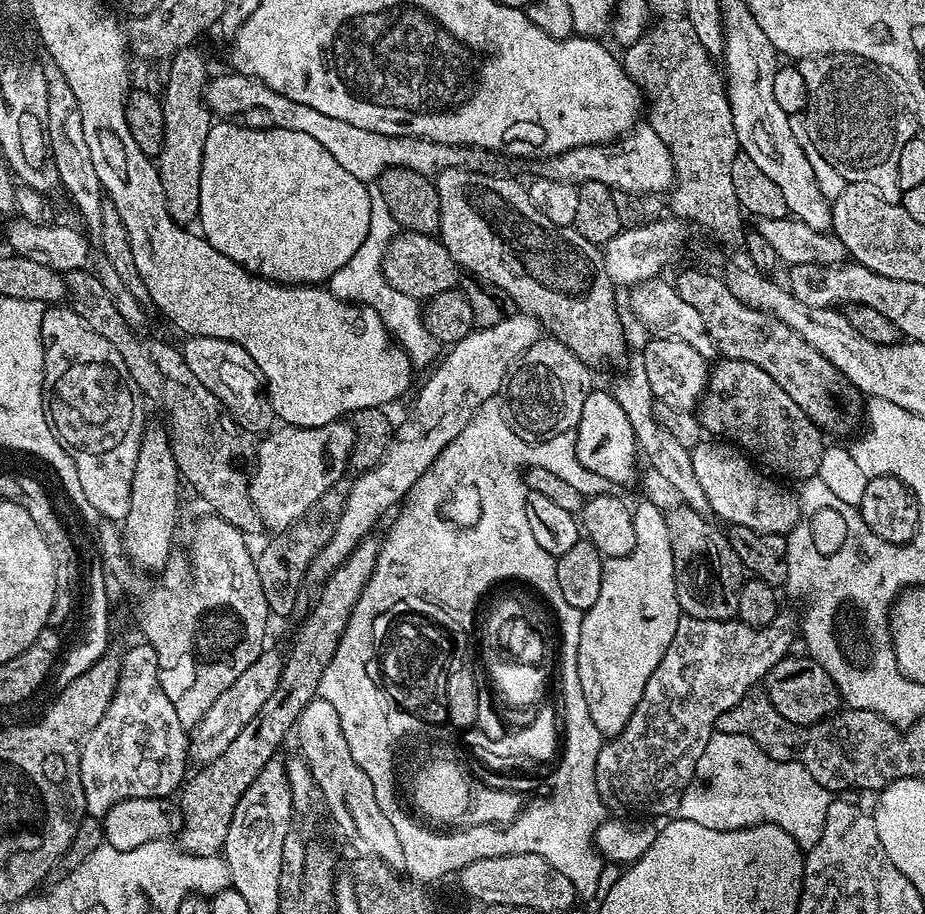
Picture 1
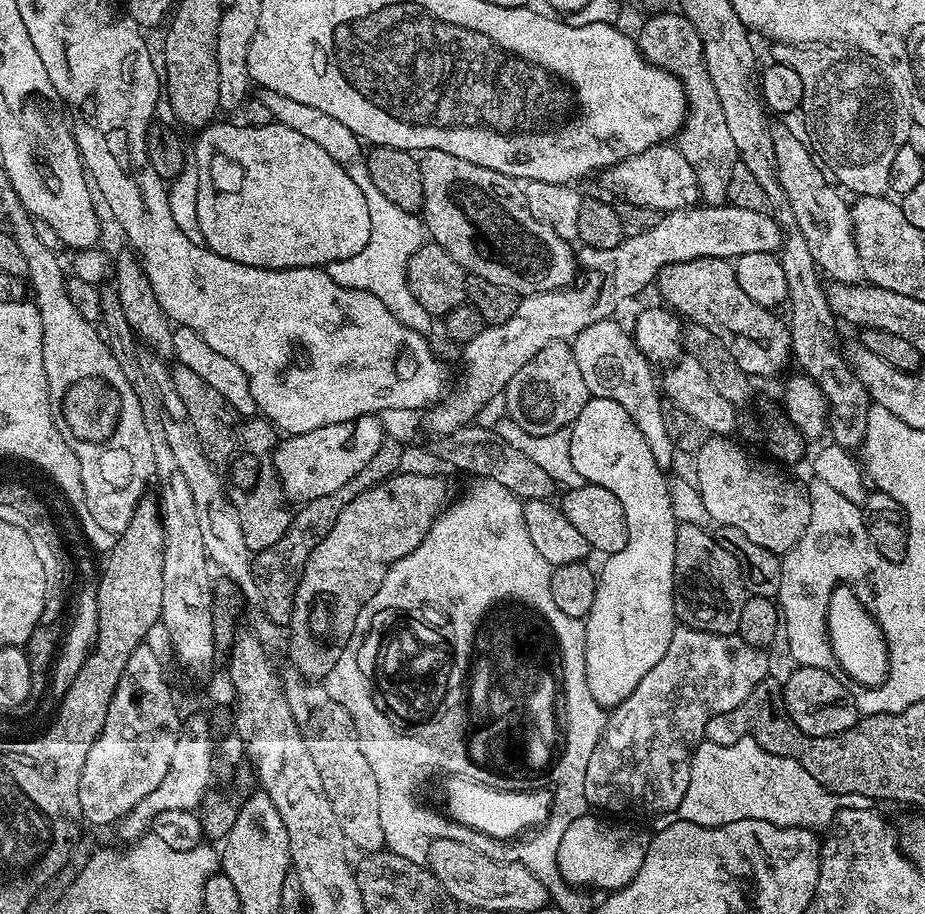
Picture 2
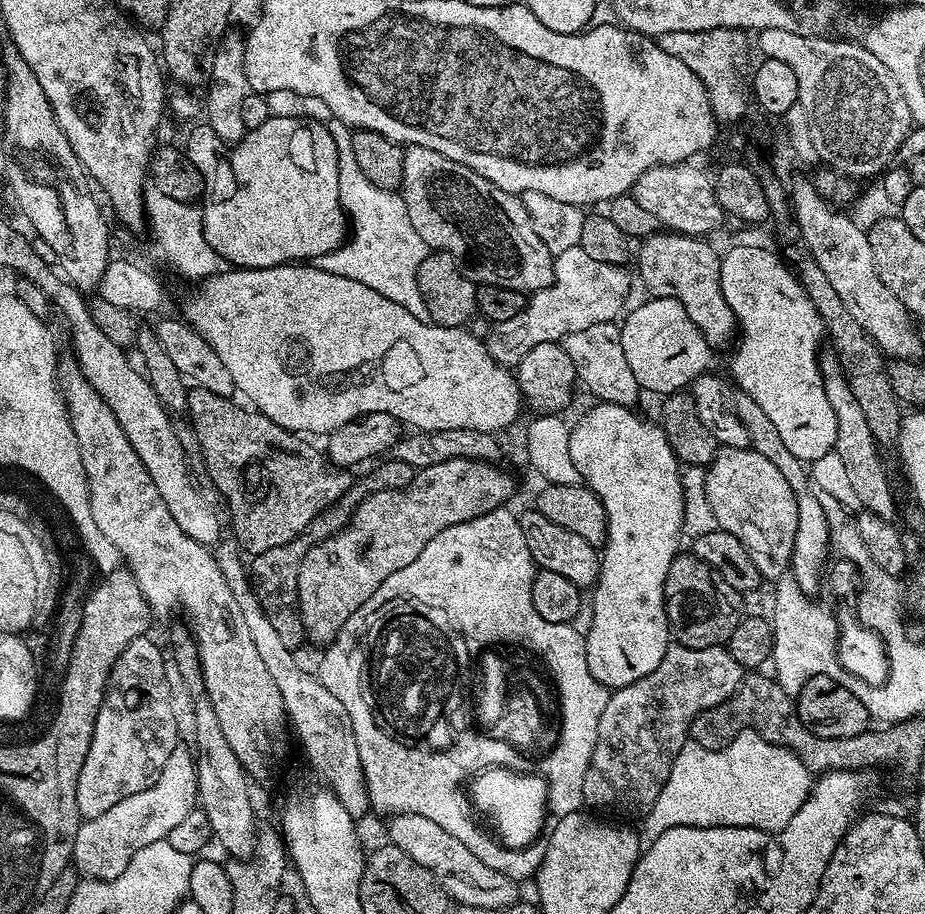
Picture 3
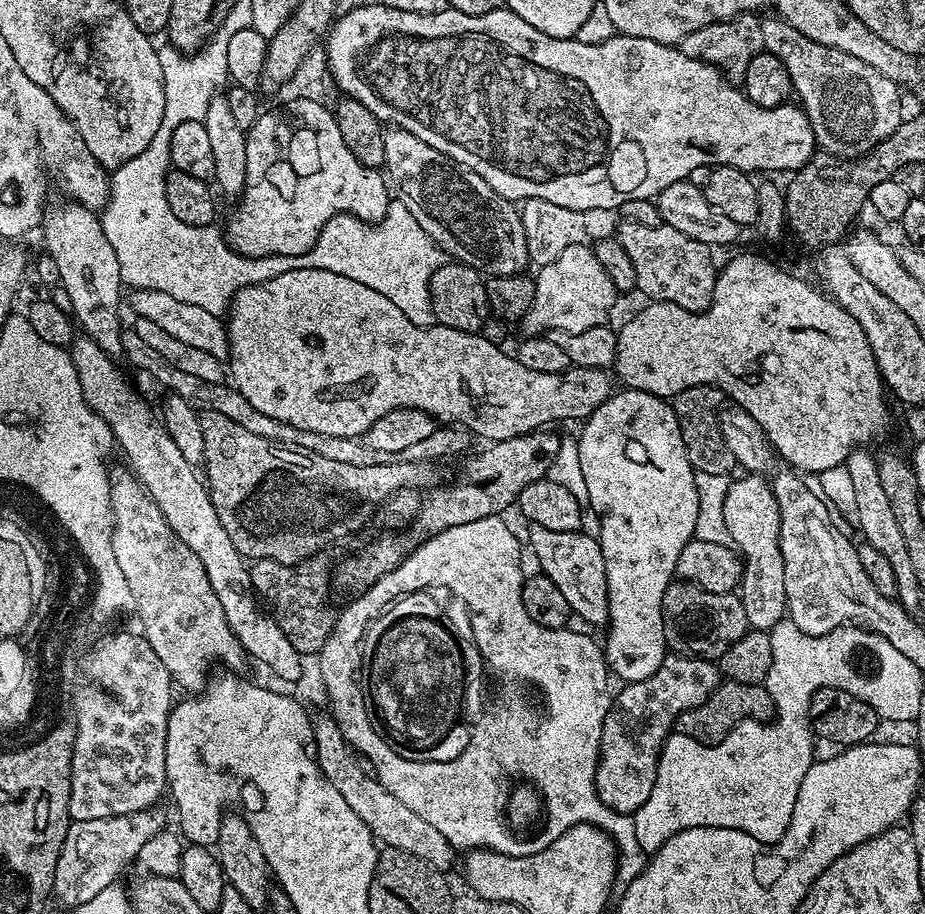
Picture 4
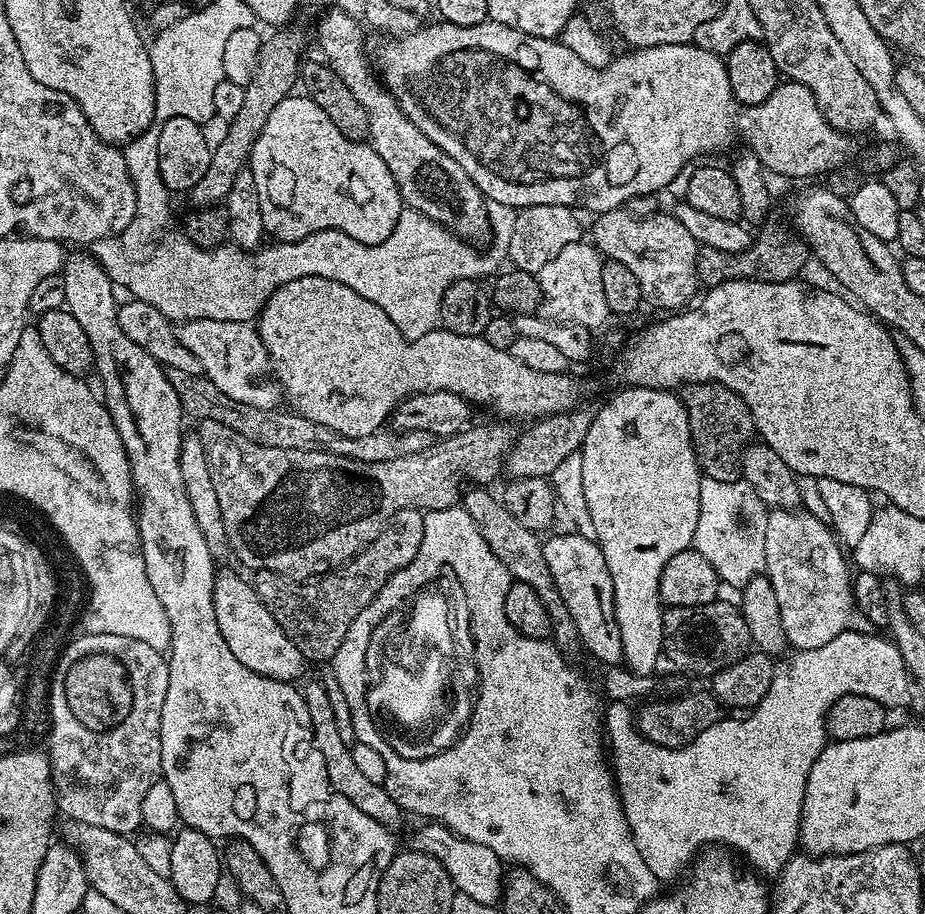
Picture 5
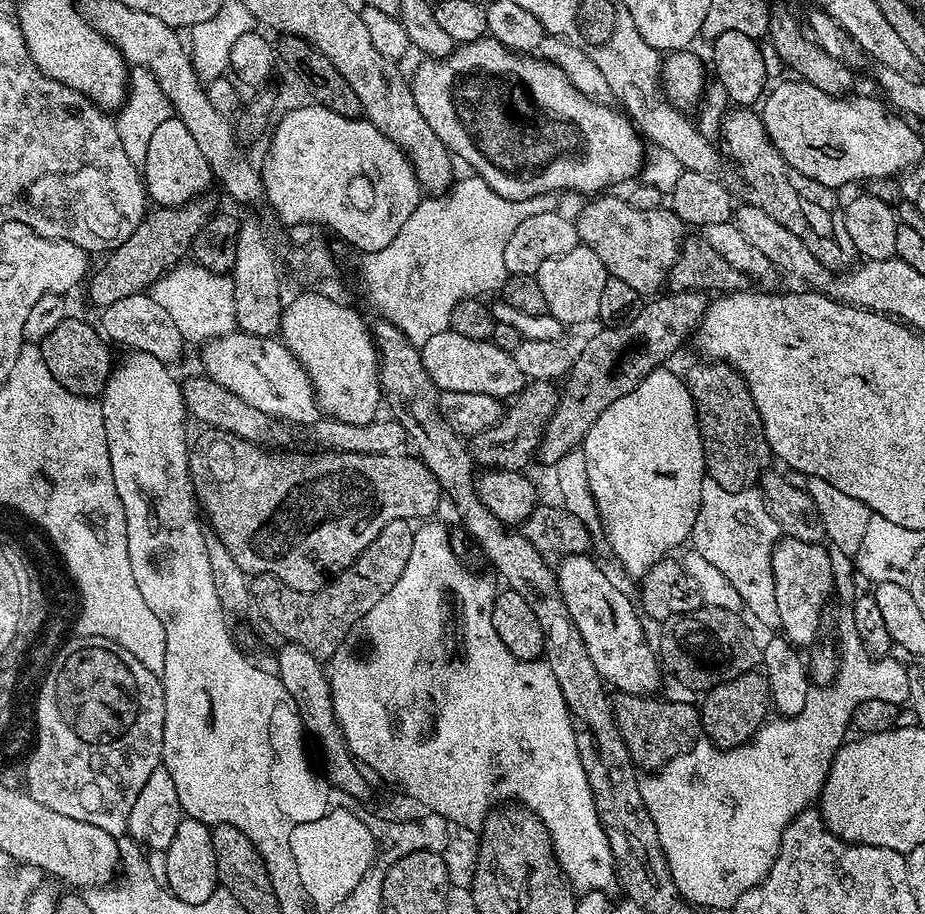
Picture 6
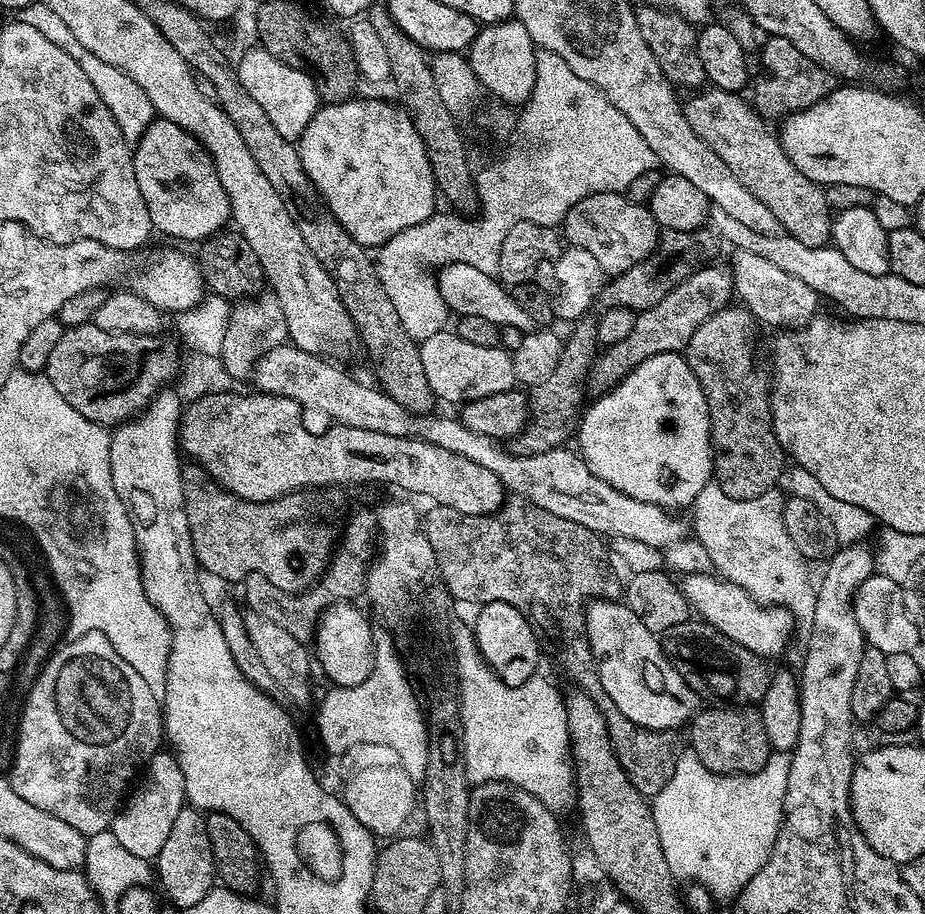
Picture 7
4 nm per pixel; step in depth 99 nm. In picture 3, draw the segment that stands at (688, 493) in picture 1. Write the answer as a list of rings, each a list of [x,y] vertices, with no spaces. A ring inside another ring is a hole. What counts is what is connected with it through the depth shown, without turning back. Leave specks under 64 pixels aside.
[[[595,323],[586,330],[568,332],[562,341],[570,362],[574,362],[577,381],[585,384],[601,403],[635,407],[638,396],[642,394],[640,383],[622,351],[619,327],[614,323]]]

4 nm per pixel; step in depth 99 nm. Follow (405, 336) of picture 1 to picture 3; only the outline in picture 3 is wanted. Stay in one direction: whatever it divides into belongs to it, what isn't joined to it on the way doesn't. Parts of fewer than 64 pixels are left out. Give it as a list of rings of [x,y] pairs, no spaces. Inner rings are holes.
[[[336,122],[331,125],[331,130],[338,149],[340,207],[350,217],[350,239],[335,248],[333,252],[328,252],[315,260],[315,267],[326,270],[330,274],[338,274],[342,278],[354,278],[354,282],[362,282],[362,286],[370,286],[370,290],[378,290],[378,294],[382,294],[390,302],[398,302],[403,308],[410,310],[410,314],[423,317],[427,313],[429,303],[425,289],[422,287],[422,280],[416,275],[419,274],[424,259],[430,255],[428,243],[414,228],[403,195],[399,191],[391,192],[374,186],[374,182],[370,182],[370,178],[366,178],[366,174],[362,172],[362,166],[358,166],[358,158],[354,156],[352,149],[353,129],[347,124]]]

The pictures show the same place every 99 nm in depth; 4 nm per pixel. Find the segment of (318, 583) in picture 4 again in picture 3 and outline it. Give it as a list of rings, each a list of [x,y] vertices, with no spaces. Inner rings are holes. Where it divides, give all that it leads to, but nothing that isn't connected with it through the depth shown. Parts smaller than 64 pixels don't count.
[[[384,458],[375,465],[373,472],[368,472],[364,477],[353,479],[352,485],[318,518],[301,536],[296,536],[286,546],[274,546],[274,550],[257,552],[250,560],[250,579],[252,588],[256,592],[258,602],[262,606],[264,616],[270,618],[270,623],[274,626],[275,632],[282,638],[282,642],[288,648],[299,649],[300,643],[305,643],[304,627],[302,626],[302,614],[300,613],[300,603],[298,602],[298,570],[302,558],[306,558],[306,550],[310,550],[318,542],[322,542],[327,536],[340,531],[349,523],[350,517],[355,512],[356,507],[370,494],[381,492],[382,490],[398,490],[410,486],[410,482],[416,476],[417,469],[408,462],[391,460]]]

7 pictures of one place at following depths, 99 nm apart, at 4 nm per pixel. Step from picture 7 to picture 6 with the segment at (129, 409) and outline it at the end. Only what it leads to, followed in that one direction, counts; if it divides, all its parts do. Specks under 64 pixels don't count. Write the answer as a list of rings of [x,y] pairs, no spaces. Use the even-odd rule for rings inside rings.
[[[64,319],[44,340],[41,340],[38,347],[46,367],[50,369],[50,374],[58,378],[63,388],[79,396],[96,398],[108,385],[108,376],[112,373],[114,359],[112,360],[113,349],[109,341],[93,325],[92,328],[84,320]]]

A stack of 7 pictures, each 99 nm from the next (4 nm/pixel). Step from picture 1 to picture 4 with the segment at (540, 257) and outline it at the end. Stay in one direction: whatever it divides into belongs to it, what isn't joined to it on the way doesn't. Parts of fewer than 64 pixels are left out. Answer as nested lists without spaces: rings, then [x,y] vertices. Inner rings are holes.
[[[389,127],[384,133],[386,154],[384,164],[389,177],[396,179],[400,187],[398,198],[414,214],[414,222],[426,230],[426,234],[443,250],[445,257],[473,268],[478,274],[490,276],[518,276],[529,267],[526,234],[520,221],[517,205],[513,201],[502,198],[474,170],[456,164],[449,156],[434,150],[434,146],[426,146],[422,138],[414,138],[410,130]]]

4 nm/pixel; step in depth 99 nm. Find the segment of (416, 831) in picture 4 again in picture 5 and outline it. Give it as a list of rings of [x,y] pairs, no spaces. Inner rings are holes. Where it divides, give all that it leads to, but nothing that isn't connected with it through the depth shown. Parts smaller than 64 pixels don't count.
[[[320,684],[303,685],[302,691],[306,710],[310,710],[314,742],[318,746],[318,754],[322,754],[322,762],[326,762],[326,774],[332,790],[342,794],[342,798],[354,802],[354,806],[358,806],[358,810],[362,810],[362,814],[366,814],[366,818],[374,818],[374,822],[382,822],[382,826],[387,828],[399,829],[402,809],[393,798],[390,798],[383,783],[379,779],[371,780],[360,769],[359,762],[352,757],[352,752],[348,749],[343,734],[340,733],[340,724],[336,721],[336,708],[332,705],[331,694]]]

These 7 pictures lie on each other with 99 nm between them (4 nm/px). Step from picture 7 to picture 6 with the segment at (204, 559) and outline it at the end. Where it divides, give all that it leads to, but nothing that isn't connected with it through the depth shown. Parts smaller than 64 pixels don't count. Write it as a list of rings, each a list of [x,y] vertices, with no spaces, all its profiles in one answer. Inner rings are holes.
[[[204,430],[204,433],[200,437],[193,439],[190,444],[190,451],[188,453],[188,479],[192,481],[192,491],[198,501],[199,507],[202,509],[203,515],[206,517],[208,515],[208,520],[212,523],[211,531],[219,538],[222,542],[222,546],[226,546],[226,550],[230,550],[231,557],[234,558],[234,562],[238,564],[240,569],[245,572],[245,574],[258,574],[258,575],[273,575],[274,578],[278,578],[286,586],[290,586],[294,590],[299,592],[316,592],[319,588],[324,588],[330,583],[333,578],[338,575],[342,570],[346,570],[347,567],[351,566],[356,558],[362,554],[370,542],[378,536],[378,534],[383,530],[388,522],[394,522],[395,520],[406,520],[409,522],[415,521],[415,516],[422,516],[420,518],[428,518],[432,515],[431,512],[435,510],[436,503],[442,500],[442,493],[440,490],[440,483],[434,478],[434,474],[425,466],[425,464],[420,461],[419,458],[413,458],[411,455],[402,456],[403,454],[387,454],[387,455],[368,455],[366,453],[348,453],[348,452],[336,452],[329,450],[320,450],[316,453],[317,456],[296,456],[293,460],[283,460],[280,456],[267,456],[267,451],[261,450],[257,445],[252,444],[250,441],[243,440],[240,437],[236,437],[233,433],[219,432],[215,430]]]

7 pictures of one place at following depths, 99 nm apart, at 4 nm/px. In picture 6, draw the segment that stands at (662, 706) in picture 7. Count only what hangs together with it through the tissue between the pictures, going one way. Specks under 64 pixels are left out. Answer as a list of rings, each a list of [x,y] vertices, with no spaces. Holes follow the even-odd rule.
[[[588,554],[565,556],[559,561],[560,568],[558,564],[555,569],[566,610],[570,610],[582,642],[586,642],[586,654],[590,654],[590,662],[594,662],[594,670],[598,670],[605,685],[613,684],[620,694],[651,697],[660,684],[662,664],[653,645],[651,648],[644,637],[641,613],[633,597],[631,600],[590,557]]]

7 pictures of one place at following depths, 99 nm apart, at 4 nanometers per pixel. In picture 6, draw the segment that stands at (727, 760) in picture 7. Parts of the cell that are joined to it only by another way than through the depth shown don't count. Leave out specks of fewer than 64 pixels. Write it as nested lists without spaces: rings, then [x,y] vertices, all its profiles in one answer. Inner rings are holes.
[[[760,670],[738,674],[738,678],[730,678],[730,682],[708,689],[701,700],[704,701],[698,704],[700,727],[703,735],[718,748],[736,748],[745,744],[769,719],[772,703],[767,678]]]

